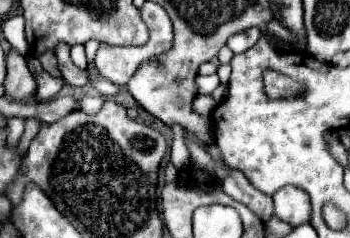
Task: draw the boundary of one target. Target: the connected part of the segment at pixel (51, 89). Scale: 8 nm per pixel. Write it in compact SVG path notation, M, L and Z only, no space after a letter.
M27 56L27 62L29 62L29 68L33 70L33 76L37 78L37 100L39 102L47 102L47 100L53 100L59 90L63 88L61 82L57 82L57 78L51 78L49 74L45 74L45 70L41 70L41 64L37 62L35 56Z

